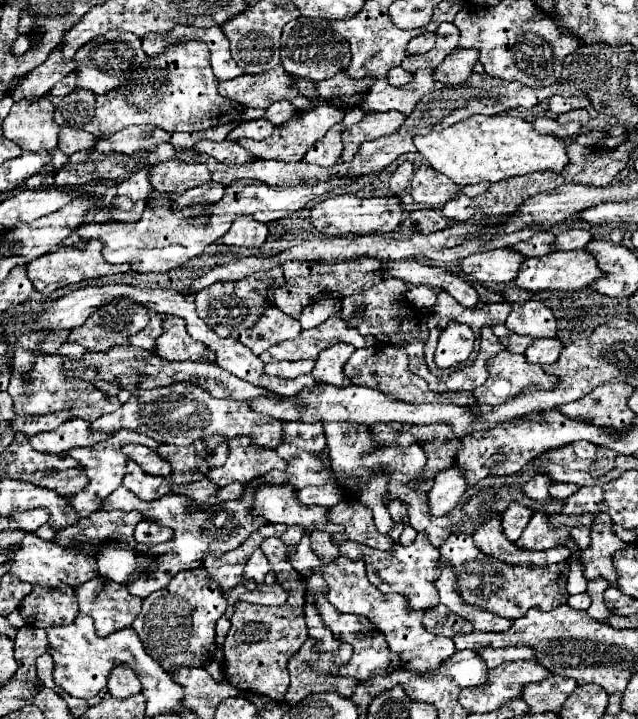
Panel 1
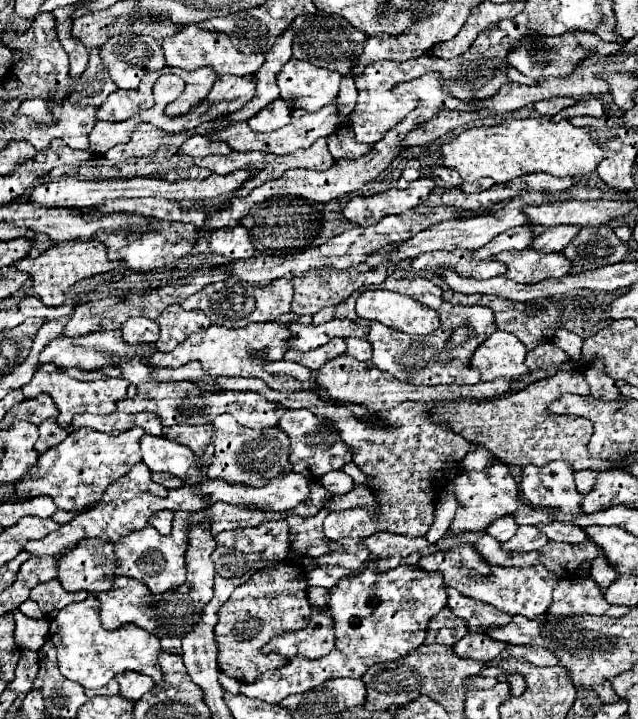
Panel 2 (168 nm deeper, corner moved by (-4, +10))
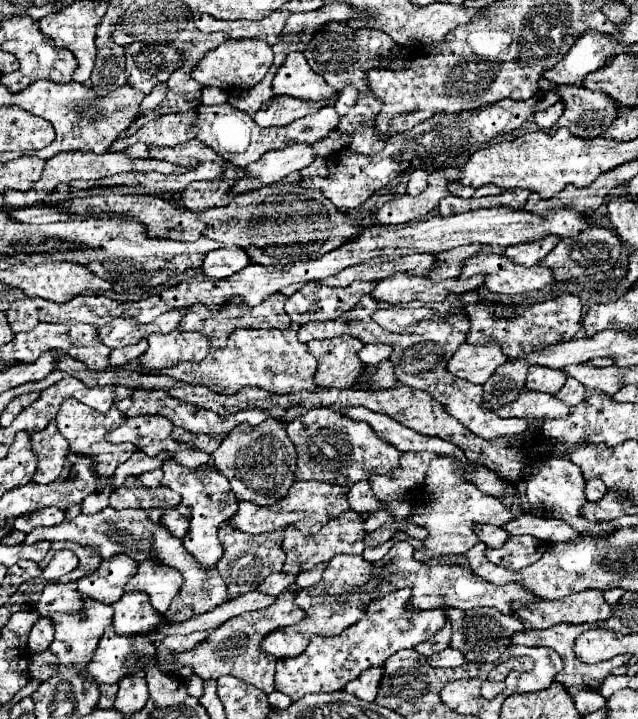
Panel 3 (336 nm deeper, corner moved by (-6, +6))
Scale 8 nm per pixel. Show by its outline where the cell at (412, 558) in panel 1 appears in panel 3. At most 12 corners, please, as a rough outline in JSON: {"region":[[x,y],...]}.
{"region":[[411,588],[367,604],[339,636],[277,660],[293,702],[337,692],[439,632],[445,608],[411,610]]}

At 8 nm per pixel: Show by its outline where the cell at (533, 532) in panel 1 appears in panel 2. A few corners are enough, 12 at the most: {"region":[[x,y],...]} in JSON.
{"region":[[519,526],[501,544],[507,552],[539,550],[547,536],[535,526]]}

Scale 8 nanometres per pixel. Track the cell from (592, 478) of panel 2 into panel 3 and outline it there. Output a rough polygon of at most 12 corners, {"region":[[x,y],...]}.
{"region":[[597,476],[585,484],[589,502],[597,502],[607,492]]}

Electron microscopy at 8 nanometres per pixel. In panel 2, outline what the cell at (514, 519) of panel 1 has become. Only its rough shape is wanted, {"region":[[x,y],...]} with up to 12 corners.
{"region":[[513,518],[493,520],[487,534],[499,542],[507,542],[517,530]]}

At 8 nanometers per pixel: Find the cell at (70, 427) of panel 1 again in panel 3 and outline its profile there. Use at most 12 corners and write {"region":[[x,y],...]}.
{"region":[[163,416],[127,418],[107,438],[131,442],[147,456],[187,450],[173,440],[171,420]]}

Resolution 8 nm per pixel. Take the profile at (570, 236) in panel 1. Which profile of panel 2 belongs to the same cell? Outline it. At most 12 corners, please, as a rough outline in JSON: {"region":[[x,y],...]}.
{"region":[[553,226],[537,234],[529,248],[561,252],[579,232],[577,226]]}

